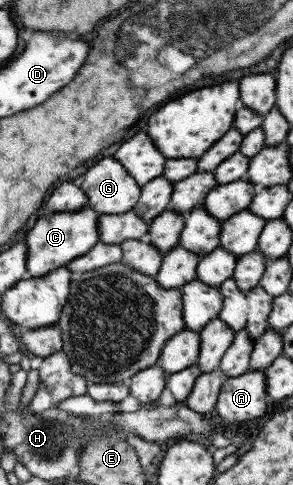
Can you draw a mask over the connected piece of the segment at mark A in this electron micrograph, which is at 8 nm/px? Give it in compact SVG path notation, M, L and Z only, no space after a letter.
M248 369L241 376L225 377L214 408L224 423L239 424L262 416L267 399L264 372Z

